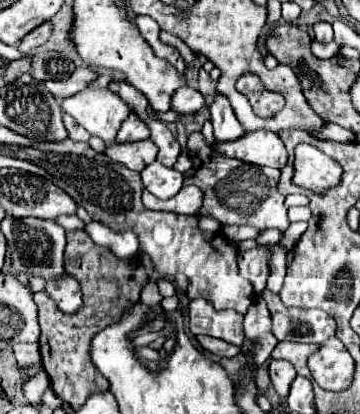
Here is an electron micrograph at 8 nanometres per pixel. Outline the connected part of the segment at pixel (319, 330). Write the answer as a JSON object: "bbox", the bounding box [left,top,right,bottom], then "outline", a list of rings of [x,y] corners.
{"bbox":[262,292,336,344],"outline":[[[262,292],[262,298],[268,304],[272,314],[272,334],[276,340],[292,342],[312,342],[320,344],[336,334],[336,322],[324,310],[304,310],[304,308],[286,308],[278,294]]]}

